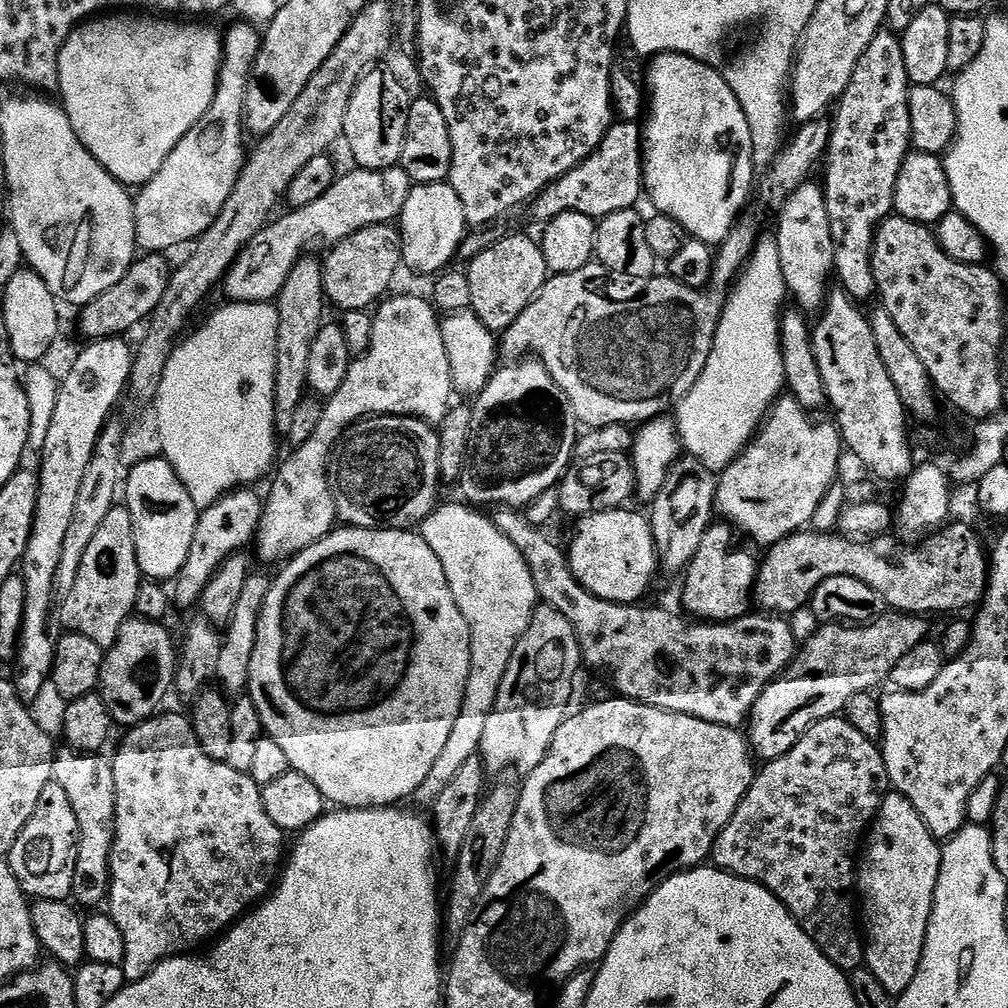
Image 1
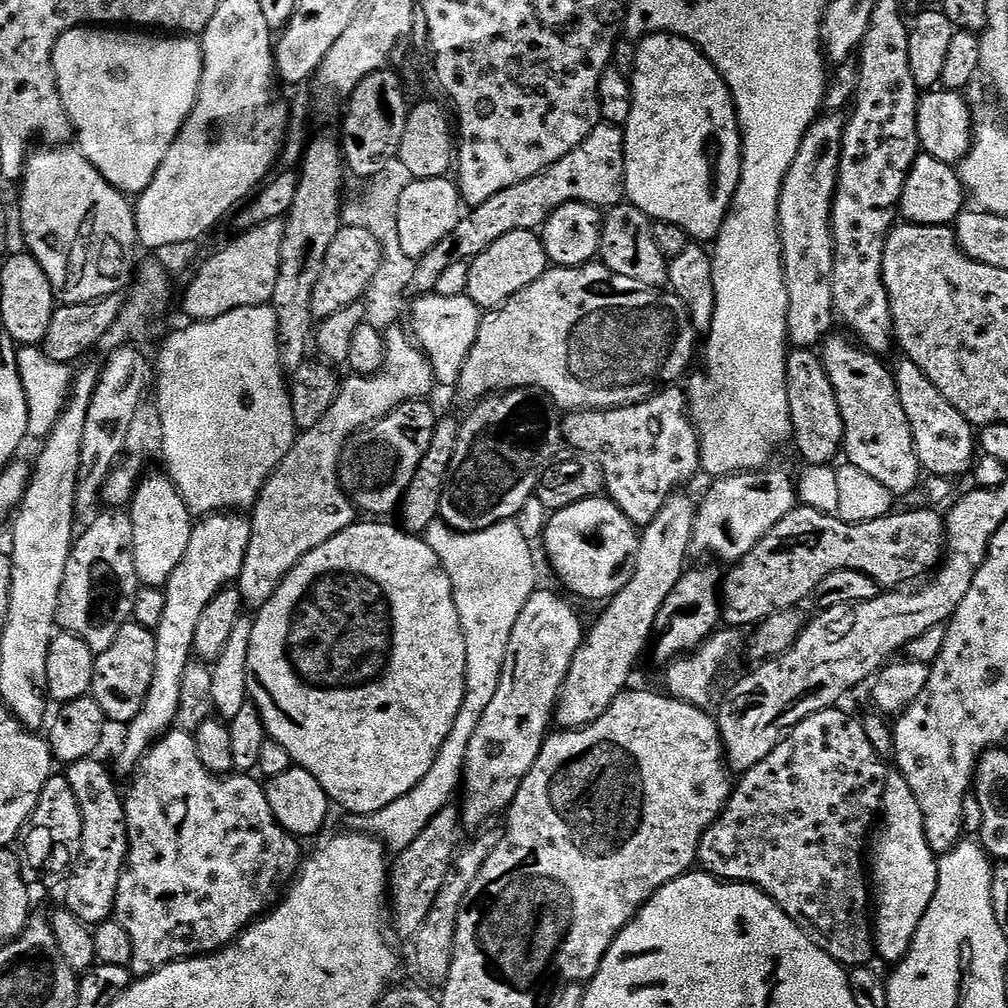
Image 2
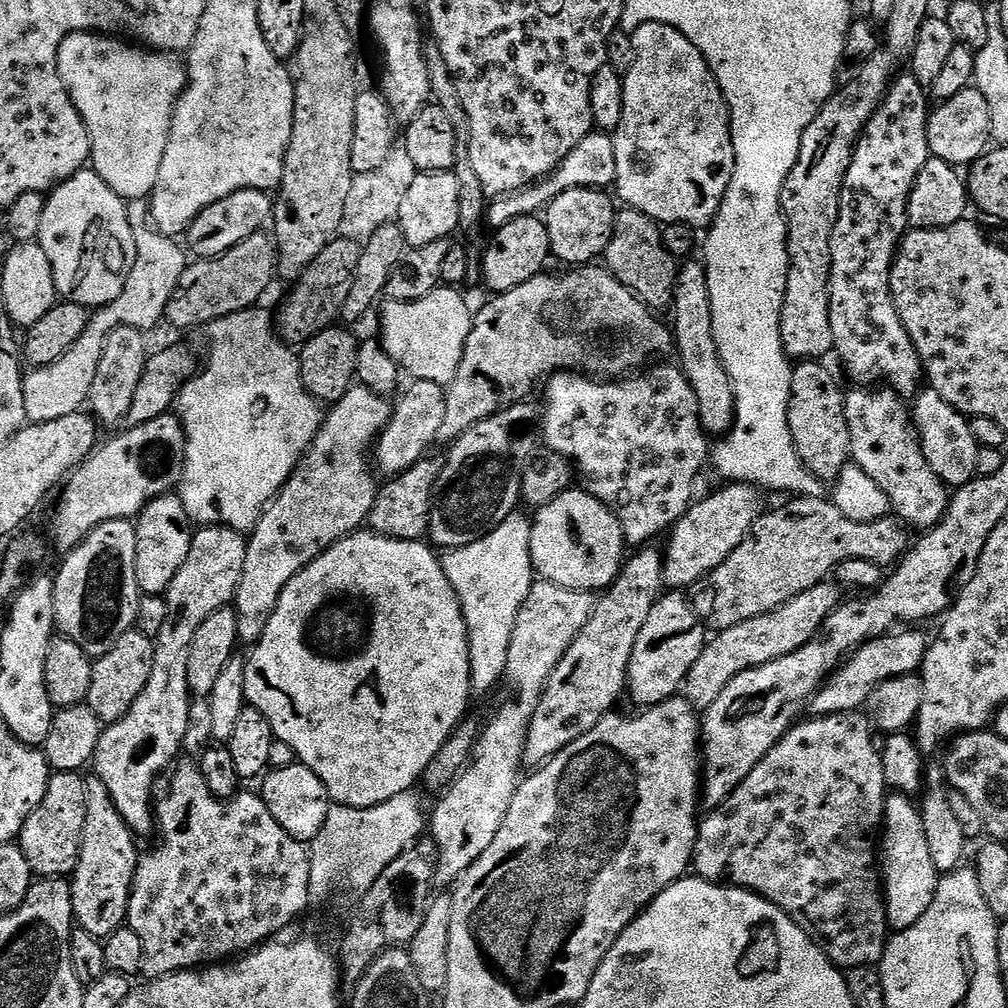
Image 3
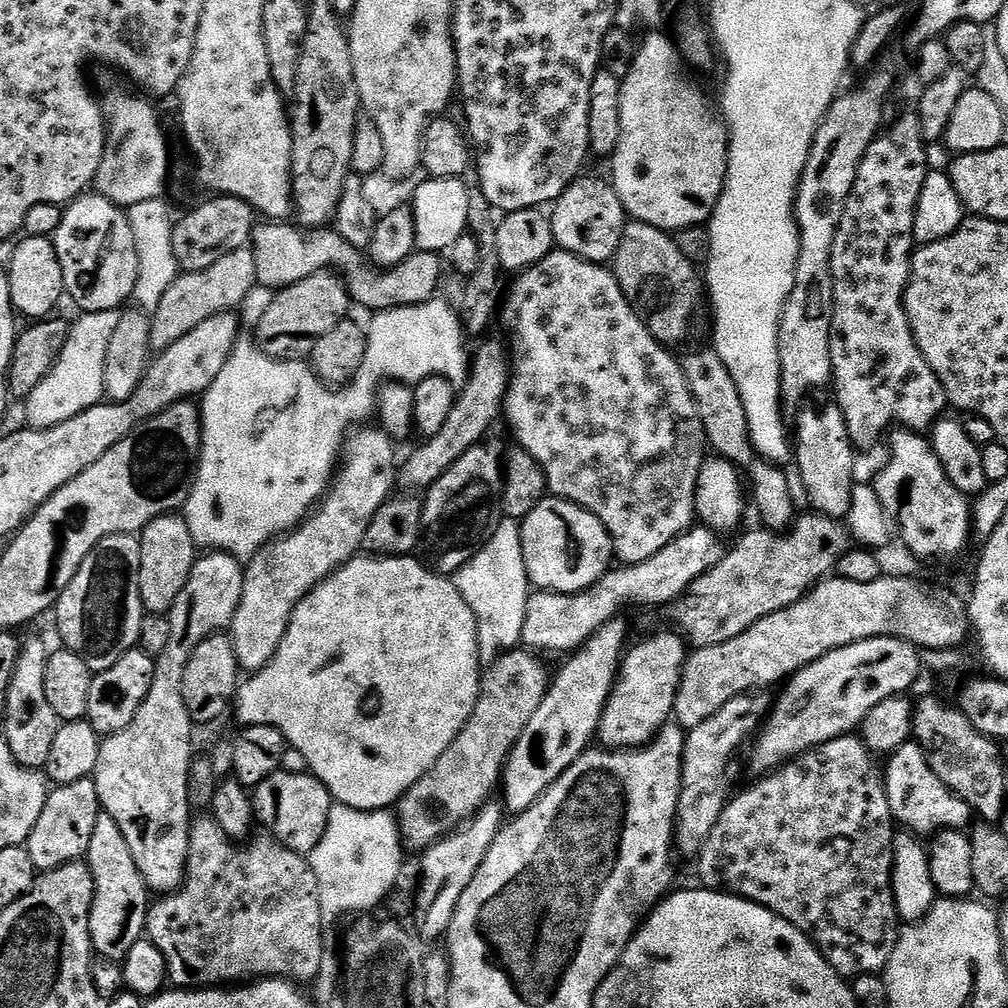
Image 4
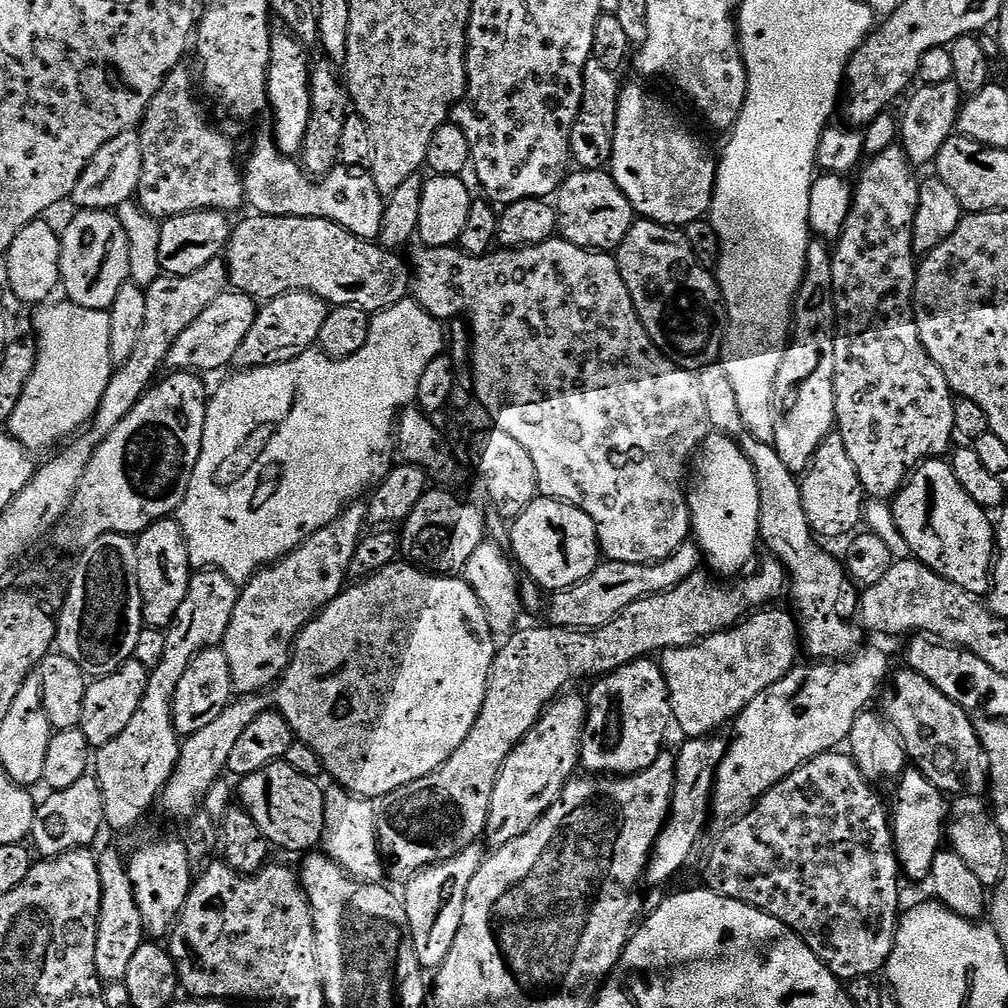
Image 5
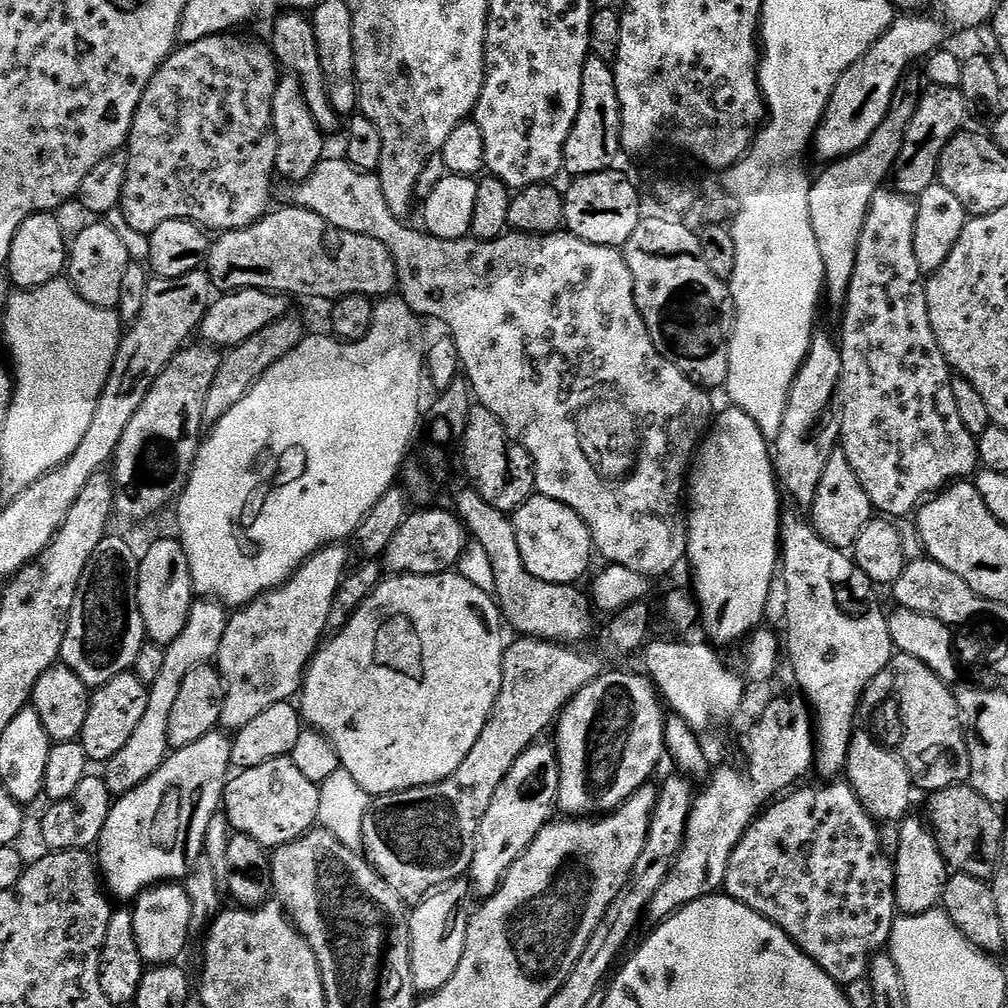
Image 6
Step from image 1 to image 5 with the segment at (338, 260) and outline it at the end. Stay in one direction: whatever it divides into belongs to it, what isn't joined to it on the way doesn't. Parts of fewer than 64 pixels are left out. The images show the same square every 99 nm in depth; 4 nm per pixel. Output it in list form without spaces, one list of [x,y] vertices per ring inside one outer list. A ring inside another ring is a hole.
[[[287,292],[275,296],[257,311],[254,326],[250,326],[250,334],[242,338],[242,346],[238,346],[238,354],[234,354],[232,364],[240,370],[278,366],[313,351],[329,311],[328,301],[313,292]]]

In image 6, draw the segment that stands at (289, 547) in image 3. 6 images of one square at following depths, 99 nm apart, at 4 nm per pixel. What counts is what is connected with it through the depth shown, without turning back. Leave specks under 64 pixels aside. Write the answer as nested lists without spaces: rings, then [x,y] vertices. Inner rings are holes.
[[[343,543],[328,544],[308,557],[285,584],[255,596],[249,604],[237,607],[229,615],[226,634],[222,634],[222,646],[215,659],[224,680],[224,701],[219,722],[221,729],[235,734],[239,728],[246,726],[246,722],[253,720],[257,714],[262,714],[262,710],[283,700],[291,701],[299,693],[308,663],[316,655],[322,637],[328,632],[330,605],[334,603],[334,594],[349,567],[348,560],[350,561],[350,552]]]

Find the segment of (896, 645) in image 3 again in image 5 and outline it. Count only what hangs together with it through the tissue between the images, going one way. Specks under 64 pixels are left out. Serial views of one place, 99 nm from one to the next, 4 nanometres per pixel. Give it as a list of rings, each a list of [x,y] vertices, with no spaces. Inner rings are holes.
[[[865,647],[859,654],[853,655],[847,662],[808,662],[808,665],[797,666],[791,672],[786,674],[786,678],[782,678],[778,682],[774,682],[774,686],[770,686],[766,690],[762,690],[762,694],[758,694],[758,698],[754,698],[749,704],[743,708],[740,715],[734,721],[736,727],[736,737],[728,740],[728,749],[722,758],[722,766],[718,766],[718,774],[716,775],[716,785],[712,791],[712,810],[711,815],[716,816],[723,822],[731,822],[737,820],[740,816],[746,815],[750,809],[762,799],[768,791],[774,786],[778,786],[778,782],[782,782],[790,774],[794,774],[794,770],[798,770],[806,762],[810,762],[815,756],[820,756],[823,752],[831,752],[839,749],[841,745],[847,741],[850,730],[854,726],[856,717],[869,707],[868,704],[876,696],[876,691],[880,688],[880,683],[887,681],[890,676],[888,672],[888,656],[884,652],[879,652],[876,648]]]

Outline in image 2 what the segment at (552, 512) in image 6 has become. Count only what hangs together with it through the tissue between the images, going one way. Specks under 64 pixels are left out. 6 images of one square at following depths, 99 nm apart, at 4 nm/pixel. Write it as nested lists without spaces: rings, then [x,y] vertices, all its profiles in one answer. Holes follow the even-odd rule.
[[[603,495],[574,502],[547,518],[544,552],[561,582],[584,600],[607,602],[619,594],[632,576],[638,543],[637,525],[631,524],[619,506]]]

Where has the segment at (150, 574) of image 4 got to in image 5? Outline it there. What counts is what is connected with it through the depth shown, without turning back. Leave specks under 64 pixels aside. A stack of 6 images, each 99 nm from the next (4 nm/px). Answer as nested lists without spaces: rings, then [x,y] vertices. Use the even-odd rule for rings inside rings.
[[[175,519],[160,520],[139,533],[135,546],[138,554],[138,590],[142,594],[145,625],[166,630],[174,622],[178,606],[182,606],[182,598],[186,598],[186,590],[194,575],[184,532]]]

